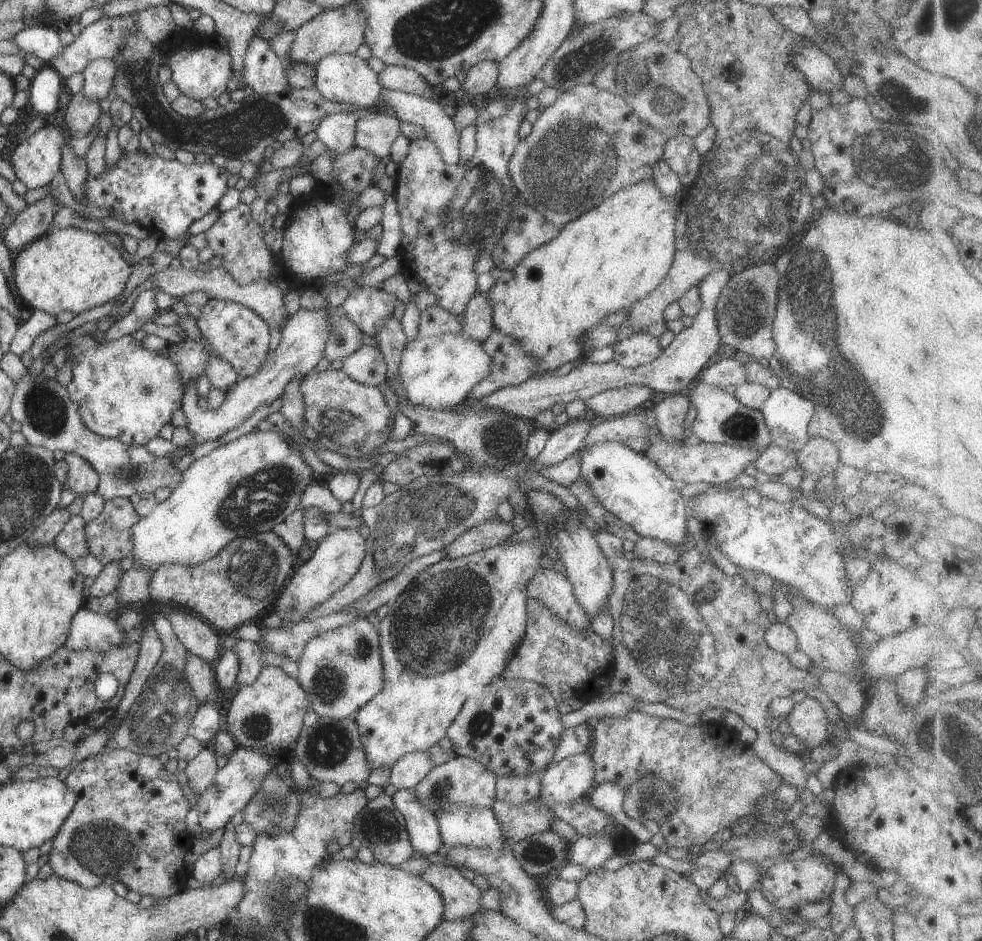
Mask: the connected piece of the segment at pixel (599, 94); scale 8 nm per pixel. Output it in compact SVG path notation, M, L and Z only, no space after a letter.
M578 85L572 90L562 93L544 112L541 112L538 119L533 123L531 133L518 143L509 160L509 173L513 184L519 188L520 198L525 203L533 206L548 222L559 227L565 227L571 220L586 214L602 200L608 198L614 192L629 187L638 181L652 181L653 164L663 156L666 141L669 138L661 132L647 125L635 112L628 106L628 103L618 95L599 89L596 85Z

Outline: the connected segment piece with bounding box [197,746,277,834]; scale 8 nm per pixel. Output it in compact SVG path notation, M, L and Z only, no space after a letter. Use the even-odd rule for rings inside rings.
M238 746L228 757L223 768L216 771L212 784L204 790L197 800L198 820L203 829L211 834L218 828L225 828L232 816L251 801L259 792L264 777L273 770L277 760L264 751L254 751Z

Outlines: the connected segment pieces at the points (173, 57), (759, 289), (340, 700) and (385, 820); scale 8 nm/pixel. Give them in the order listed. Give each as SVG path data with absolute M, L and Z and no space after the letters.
M200 44L194 48L174 48L167 56L167 64L172 70L171 81L180 88L182 94L202 102L203 98L218 98L226 92L226 84L233 75L232 59L229 50L224 47L214 48L210 44Z
M762 263L733 273L720 291L715 315L721 342L742 350L761 361L768 360L775 351L773 320L777 311L780 273L775 263Z
M360 617L323 632L305 644L298 670L298 682L308 693L310 708L318 716L334 720L350 717L382 690L384 671L379 630L367 618Z
M382 793L374 800L358 811L354 819L354 836L366 848L370 848L374 853L375 860L381 863L388 863L394 867L399 867L410 857L416 855L411 838L407 829L405 816L396 808L393 798Z

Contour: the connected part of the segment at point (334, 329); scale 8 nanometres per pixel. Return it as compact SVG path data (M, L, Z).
M332 301L326 306L331 324L325 357L331 363L333 360L348 358L361 344L361 330L350 320L350 317L342 312L342 308Z

